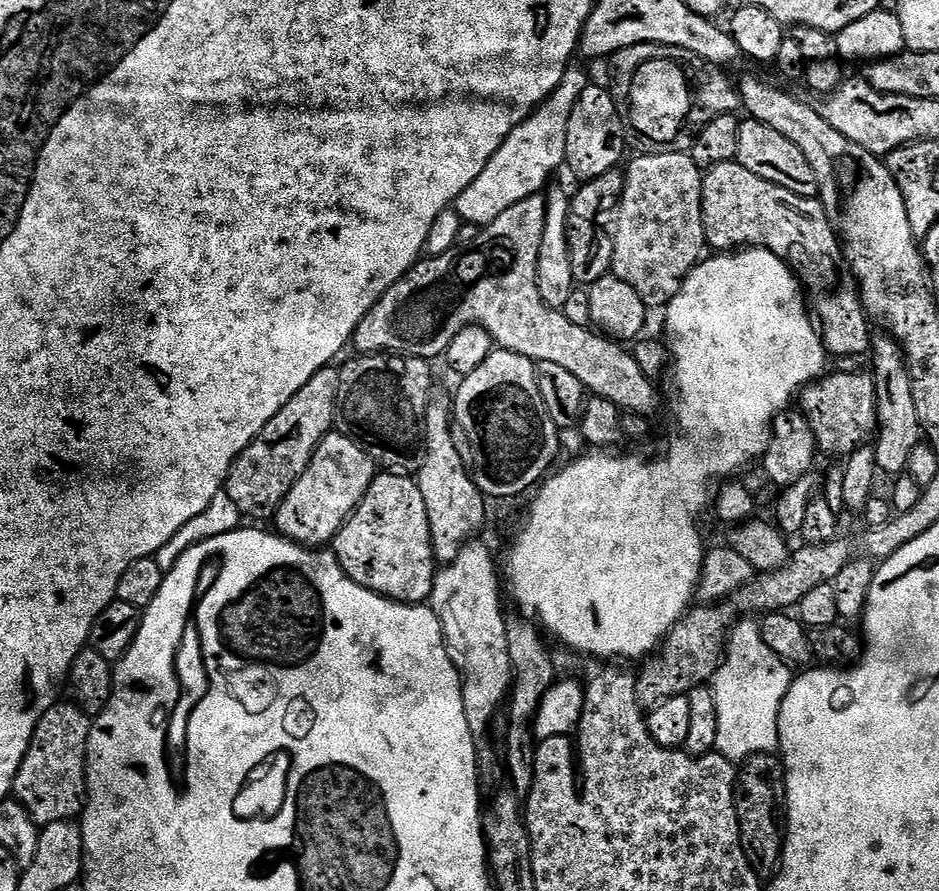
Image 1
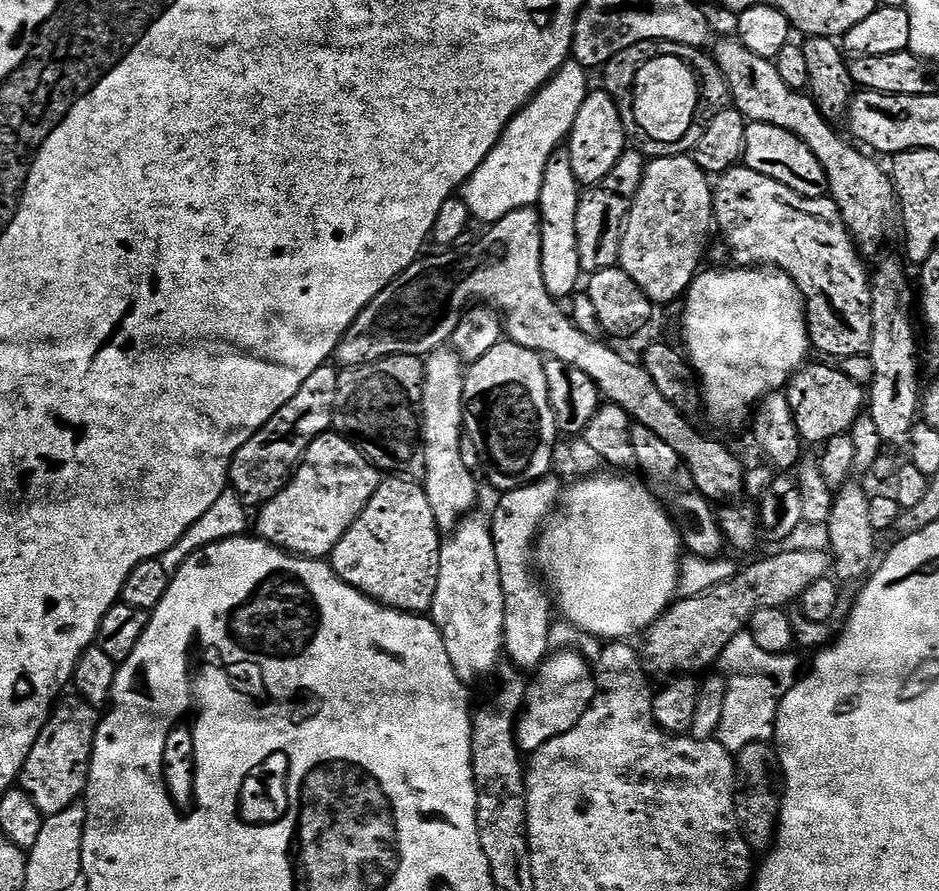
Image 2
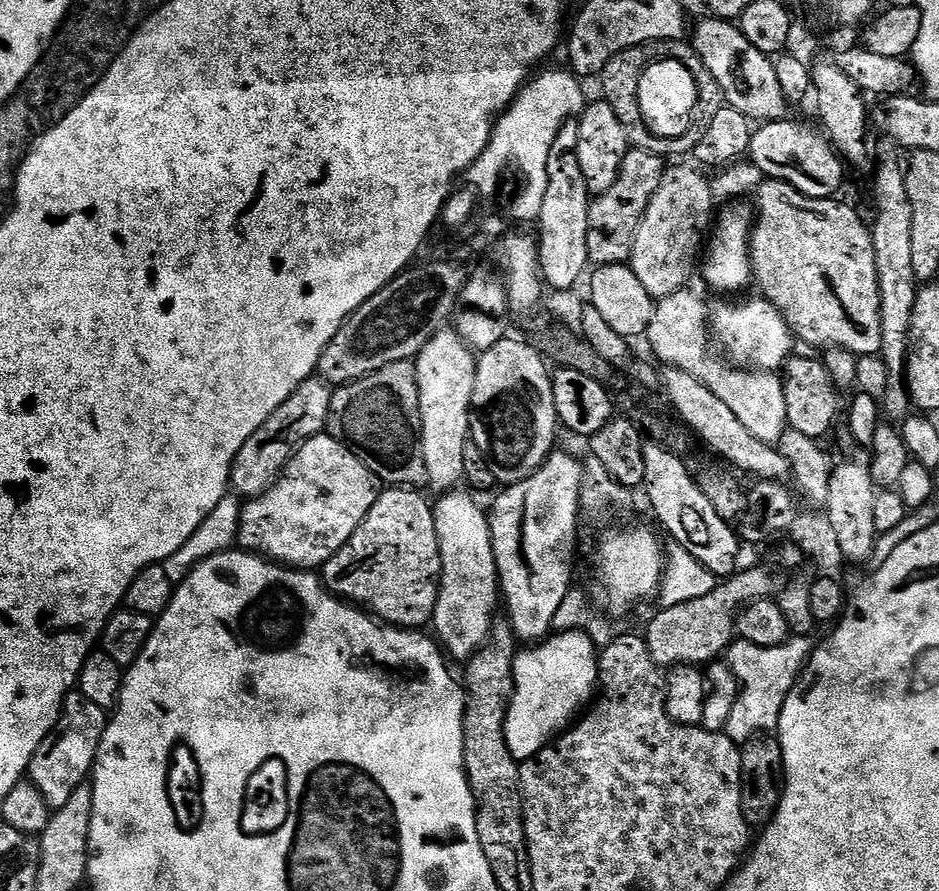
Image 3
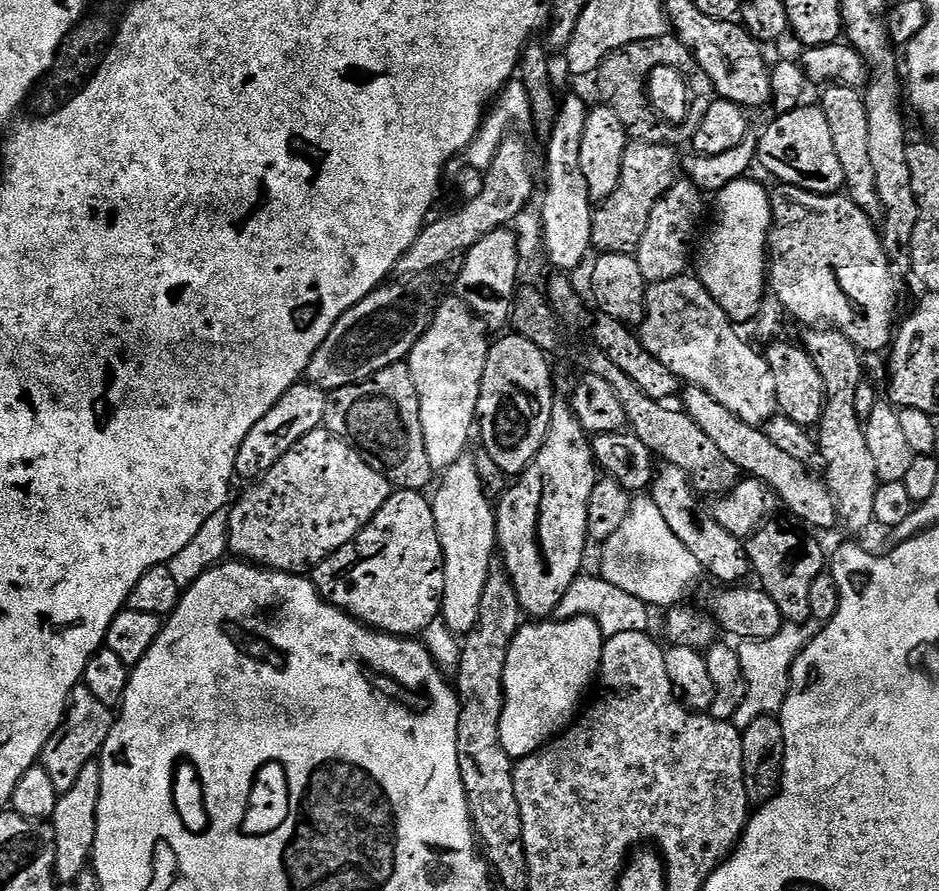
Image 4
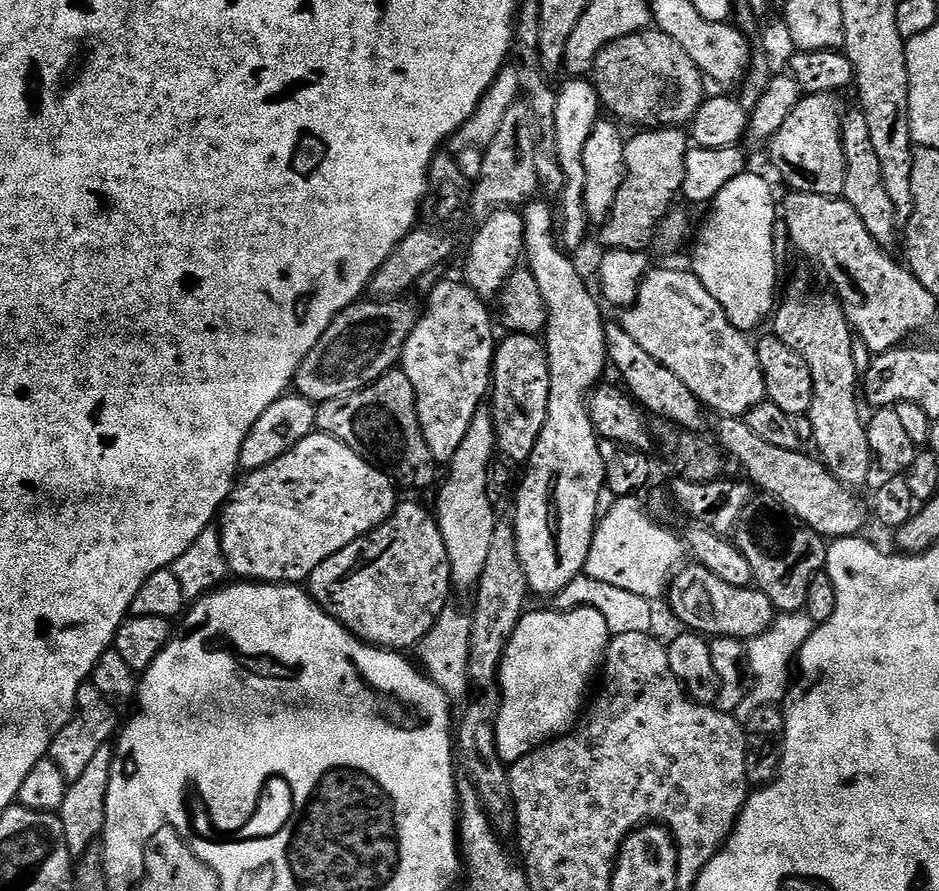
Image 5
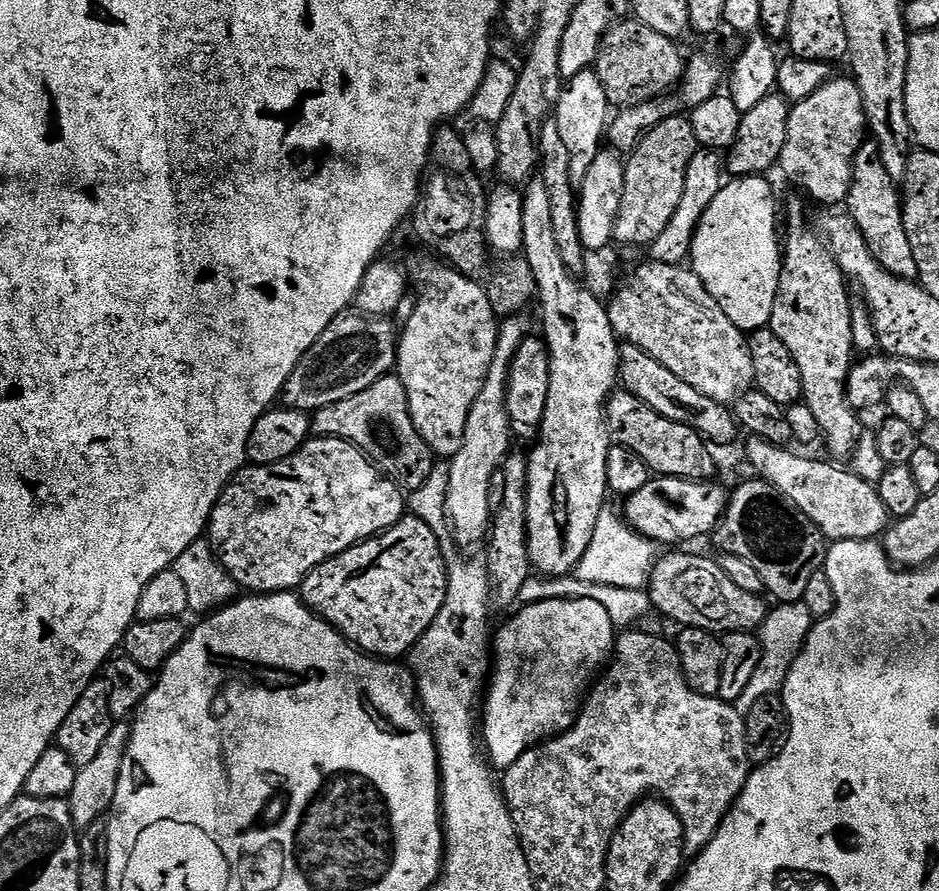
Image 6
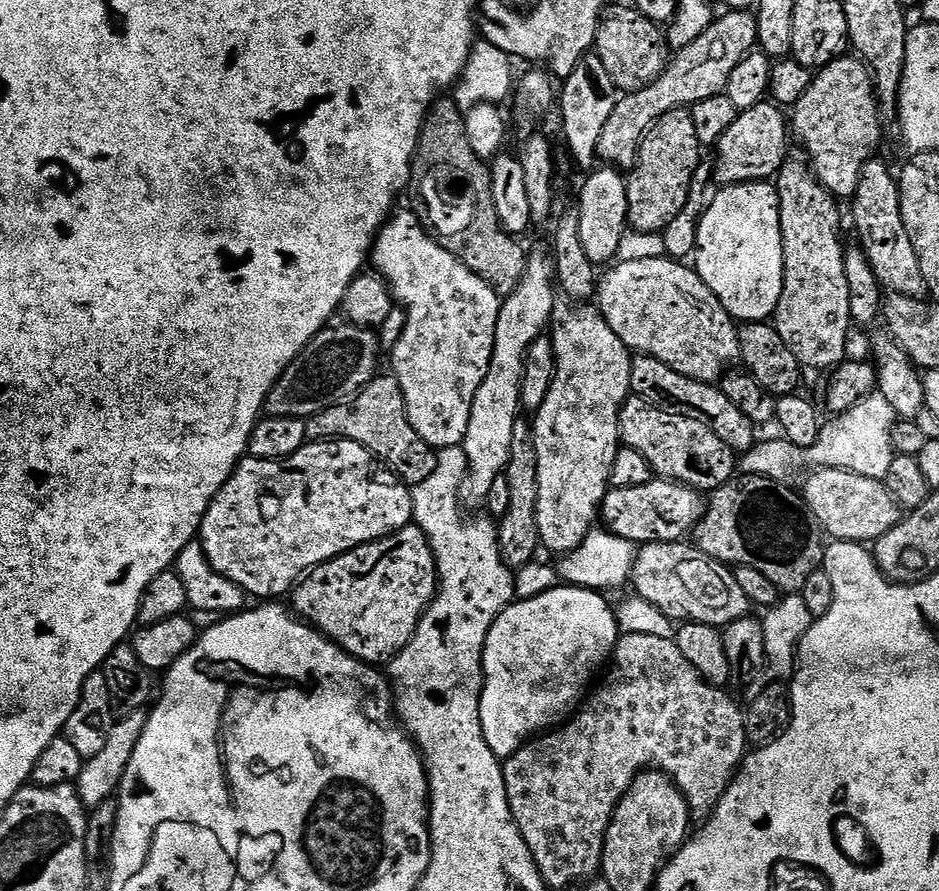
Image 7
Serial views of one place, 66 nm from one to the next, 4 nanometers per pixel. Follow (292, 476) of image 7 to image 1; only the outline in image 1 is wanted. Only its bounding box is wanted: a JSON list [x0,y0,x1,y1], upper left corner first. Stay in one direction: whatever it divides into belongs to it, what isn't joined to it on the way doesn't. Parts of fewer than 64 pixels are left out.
[274,431,377,548]

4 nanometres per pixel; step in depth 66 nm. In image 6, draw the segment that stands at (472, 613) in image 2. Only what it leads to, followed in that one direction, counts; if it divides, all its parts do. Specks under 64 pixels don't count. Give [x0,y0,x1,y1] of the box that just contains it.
[446,314,530,549]

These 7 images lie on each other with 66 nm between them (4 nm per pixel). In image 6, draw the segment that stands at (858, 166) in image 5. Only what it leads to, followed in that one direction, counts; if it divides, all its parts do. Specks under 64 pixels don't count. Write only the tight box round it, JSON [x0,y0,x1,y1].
[846,138,918,280]

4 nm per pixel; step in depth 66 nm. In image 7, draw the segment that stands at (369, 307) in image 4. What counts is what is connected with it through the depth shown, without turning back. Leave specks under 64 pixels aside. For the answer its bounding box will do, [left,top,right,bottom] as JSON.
[264,318,380,421]

